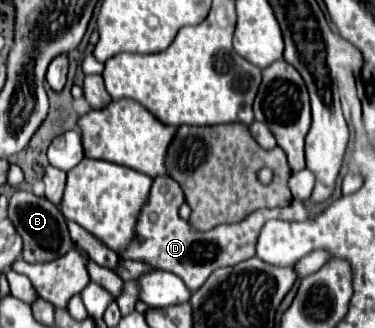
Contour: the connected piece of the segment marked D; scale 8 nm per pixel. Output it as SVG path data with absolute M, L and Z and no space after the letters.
M169 175L155 177L149 201L145 203L139 215L137 237L131 243L131 247L127 247L125 253L121 253L121 259L139 259L151 263L155 269L171 271L177 277L181 277L191 291L197 291L215 269L231 267L241 263L243 259L255 257L255 241L269 219L287 219L287 221L309 219L307 205L301 199L293 199L293 203L289 203L287 207L257 209L249 213L249 217L237 223L225 223L211 231L197 231L191 227L191 223L179 217L179 207L183 203L185 203L183 189L173 177Z

